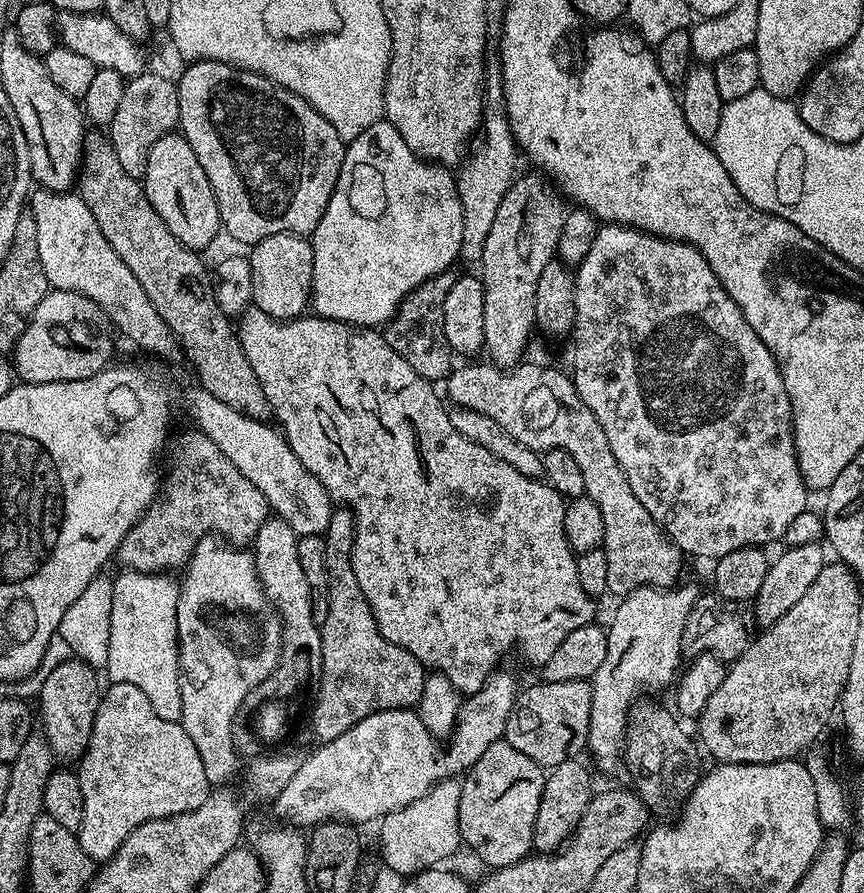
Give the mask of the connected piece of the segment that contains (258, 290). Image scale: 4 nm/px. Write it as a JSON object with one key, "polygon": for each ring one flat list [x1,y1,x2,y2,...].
{"polygon":[[293,232,270,234,270,238,262,238,251,245,252,256,247,257,250,273,250,291,252,304,261,308,264,313,275,320,294,320,305,315,312,294,312,267,314,266,314,250,311,239,296,236]]}

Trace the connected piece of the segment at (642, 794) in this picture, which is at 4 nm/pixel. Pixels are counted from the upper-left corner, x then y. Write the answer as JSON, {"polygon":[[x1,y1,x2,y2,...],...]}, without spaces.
{"polygon":[[648,702,633,704,632,711,628,713,628,733,624,736,622,764,623,767,628,767,628,776,633,784,631,787,641,802,648,807,649,813,653,817,660,816,656,818,672,818,679,813,684,801,700,781,702,767,700,768,700,756,696,753,698,744,695,739,692,741,690,737,684,736,684,728,679,724,681,721,671,711,668,713,660,704,644,703]]}

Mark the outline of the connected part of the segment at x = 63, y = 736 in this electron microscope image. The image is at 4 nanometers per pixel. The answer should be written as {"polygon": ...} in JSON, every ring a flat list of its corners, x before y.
{"polygon":[[73,658,62,662,62,666,57,666,46,678,38,697,38,724,44,727,42,735,52,747,53,757,83,756,94,730,94,718,102,695,102,684,100,688,96,676,99,676,97,669]]}

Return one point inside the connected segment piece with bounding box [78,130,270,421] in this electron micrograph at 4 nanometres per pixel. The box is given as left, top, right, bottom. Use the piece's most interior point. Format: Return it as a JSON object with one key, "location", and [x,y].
{"location":[180,285]}

